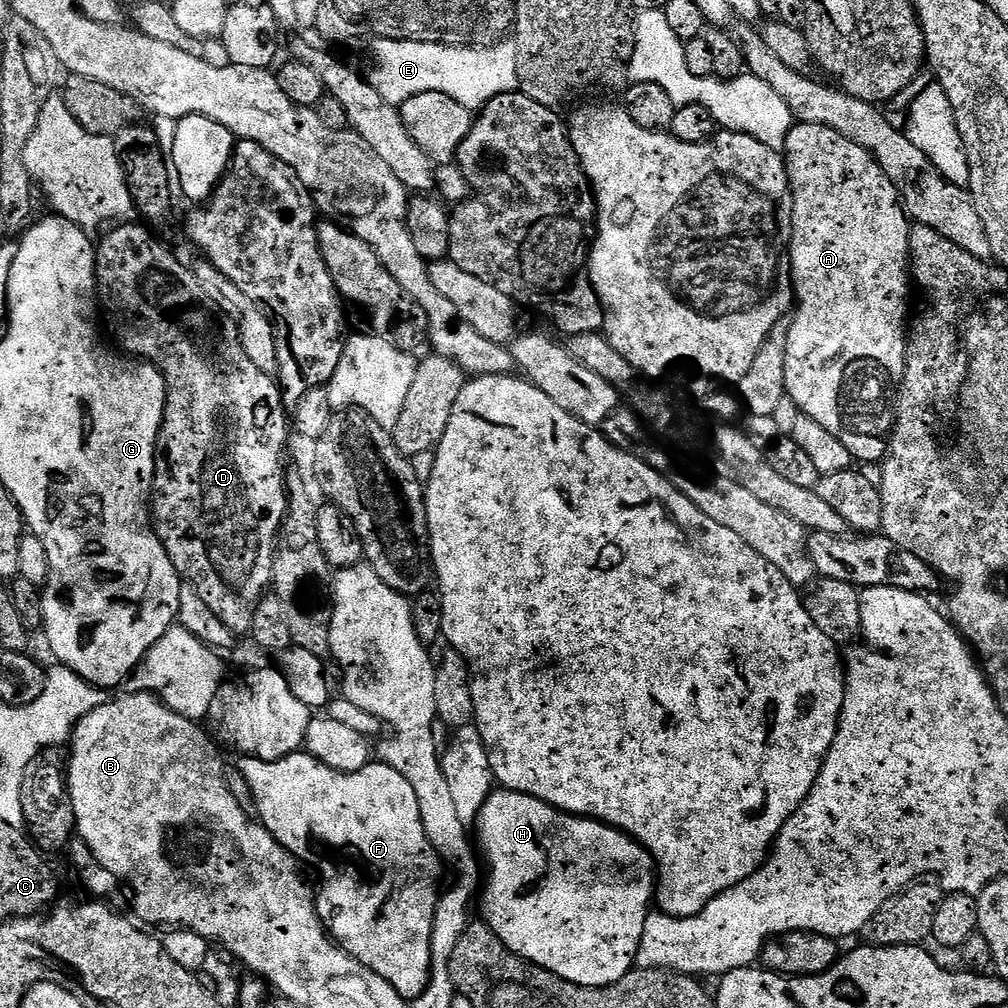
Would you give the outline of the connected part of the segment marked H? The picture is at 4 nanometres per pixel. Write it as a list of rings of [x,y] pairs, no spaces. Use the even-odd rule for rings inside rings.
[[[499,790],[493,791],[488,797],[488,801],[485,802],[483,807],[478,812],[480,817],[480,840],[484,843],[484,852],[488,855],[488,864],[486,868],[486,884],[488,880],[488,889],[484,892],[484,904],[482,904],[483,913],[491,913],[492,916],[489,918],[492,924],[496,924],[496,929],[500,932],[500,936],[504,936],[508,939],[508,944],[512,944],[512,948],[520,948],[520,952],[524,952],[524,956],[529,956],[532,964],[544,968],[546,971],[550,971],[556,977],[562,980],[569,980],[572,983],[576,983],[578,986],[586,986],[587,988],[605,988],[610,986],[614,982],[618,982],[622,978],[626,978],[628,972],[633,971],[637,967],[636,955],[640,950],[640,944],[644,940],[644,931],[646,930],[646,922],[648,921],[650,913],[654,908],[654,897],[658,892],[658,884],[656,888],[656,864],[657,861],[654,859],[652,852],[648,850],[635,836],[629,834],[627,831],[621,830],[618,827],[613,827],[609,823],[605,823],[603,820],[595,818],[589,818],[587,816],[574,816],[570,812],[564,812],[556,808],[553,804],[548,804],[545,800],[540,800],[537,796],[531,796],[525,792],[517,792],[515,790]]]

